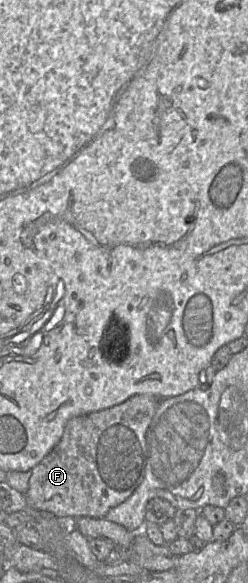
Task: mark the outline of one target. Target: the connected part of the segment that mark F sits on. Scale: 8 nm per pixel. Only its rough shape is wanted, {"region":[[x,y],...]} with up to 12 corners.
{"region":[[161,399],[70,419],[28,506],[105,518],[145,476]]}

